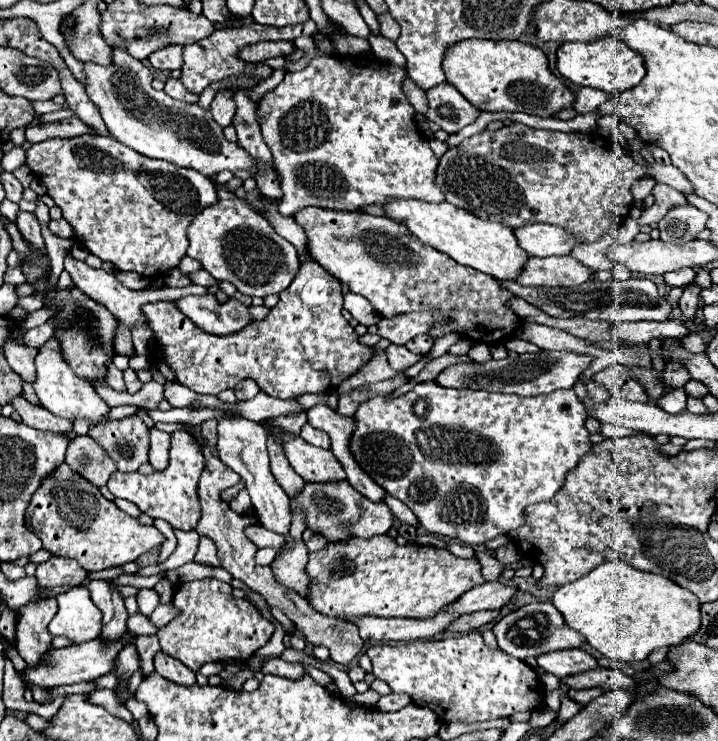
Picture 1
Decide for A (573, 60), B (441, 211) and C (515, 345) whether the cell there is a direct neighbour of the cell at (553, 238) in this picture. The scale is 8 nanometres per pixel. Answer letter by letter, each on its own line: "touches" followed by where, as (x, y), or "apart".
A: apart
B: touches (519, 244)
C: apart

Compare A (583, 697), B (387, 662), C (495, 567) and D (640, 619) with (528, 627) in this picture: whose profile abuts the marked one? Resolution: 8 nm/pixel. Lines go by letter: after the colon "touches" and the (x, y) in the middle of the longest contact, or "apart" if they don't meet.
A: apart
B: touches (510, 655)
C: apart
D: touches (566, 623)

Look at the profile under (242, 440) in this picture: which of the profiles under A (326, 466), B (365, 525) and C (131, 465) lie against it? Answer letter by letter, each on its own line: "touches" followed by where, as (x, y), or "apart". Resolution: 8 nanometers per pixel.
A: touches (266, 430)
B: touches (289, 507)
C: apart

